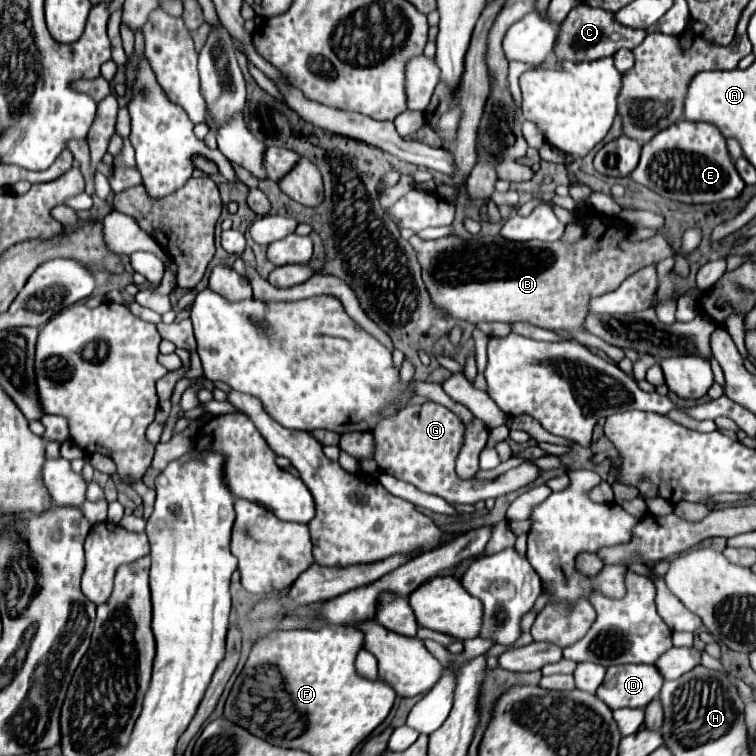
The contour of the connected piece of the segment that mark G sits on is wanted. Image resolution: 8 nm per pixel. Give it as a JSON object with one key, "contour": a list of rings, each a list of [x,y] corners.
{"contour":[[[437,403],[405,407],[395,417],[381,421],[373,435],[377,443],[375,461],[383,473],[389,473],[401,481],[409,481],[421,491],[439,495],[451,505],[473,505],[489,497],[497,499],[505,493],[529,485],[539,475],[539,469],[535,465],[523,463],[517,469],[511,469],[505,475],[491,481],[457,477],[455,461],[457,453],[461,451],[461,445],[465,443],[465,425],[455,413]]]}

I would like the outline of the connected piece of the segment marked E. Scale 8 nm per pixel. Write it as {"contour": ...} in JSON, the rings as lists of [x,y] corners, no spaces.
{"contour":[[[679,119],[643,145],[639,165],[631,177],[655,193],[681,203],[715,203],[735,199],[745,187],[727,151],[723,133],[711,123],[693,123],[685,119]]]}

